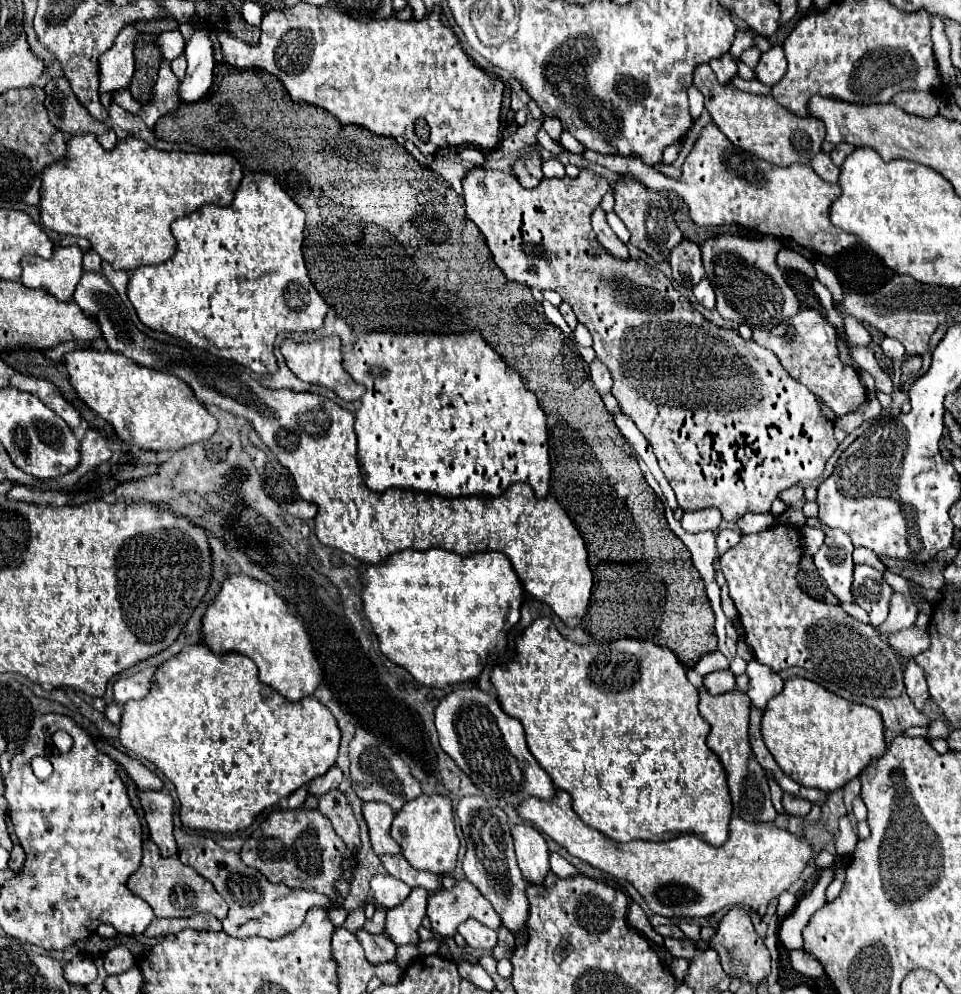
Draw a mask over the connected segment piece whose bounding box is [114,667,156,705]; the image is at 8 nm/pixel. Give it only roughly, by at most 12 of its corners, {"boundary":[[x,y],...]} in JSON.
{"boundary":[[152,667],[114,683],[114,701],[124,705],[150,691]]}

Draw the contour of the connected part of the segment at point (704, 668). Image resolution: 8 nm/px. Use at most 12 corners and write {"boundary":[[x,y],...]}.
{"boundary":[[720,651],[704,655],[694,667],[700,675],[728,669]]}

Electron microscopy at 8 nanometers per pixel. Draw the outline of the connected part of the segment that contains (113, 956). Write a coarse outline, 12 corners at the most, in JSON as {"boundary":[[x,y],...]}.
{"boundary":[[124,945],[104,955],[108,975],[124,973],[134,965],[134,955]]}

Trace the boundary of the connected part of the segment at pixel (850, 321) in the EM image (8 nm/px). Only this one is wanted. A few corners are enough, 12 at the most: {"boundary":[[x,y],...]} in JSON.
{"boundary":[[846,315],[850,345],[868,345],[872,335],[852,315]]}

